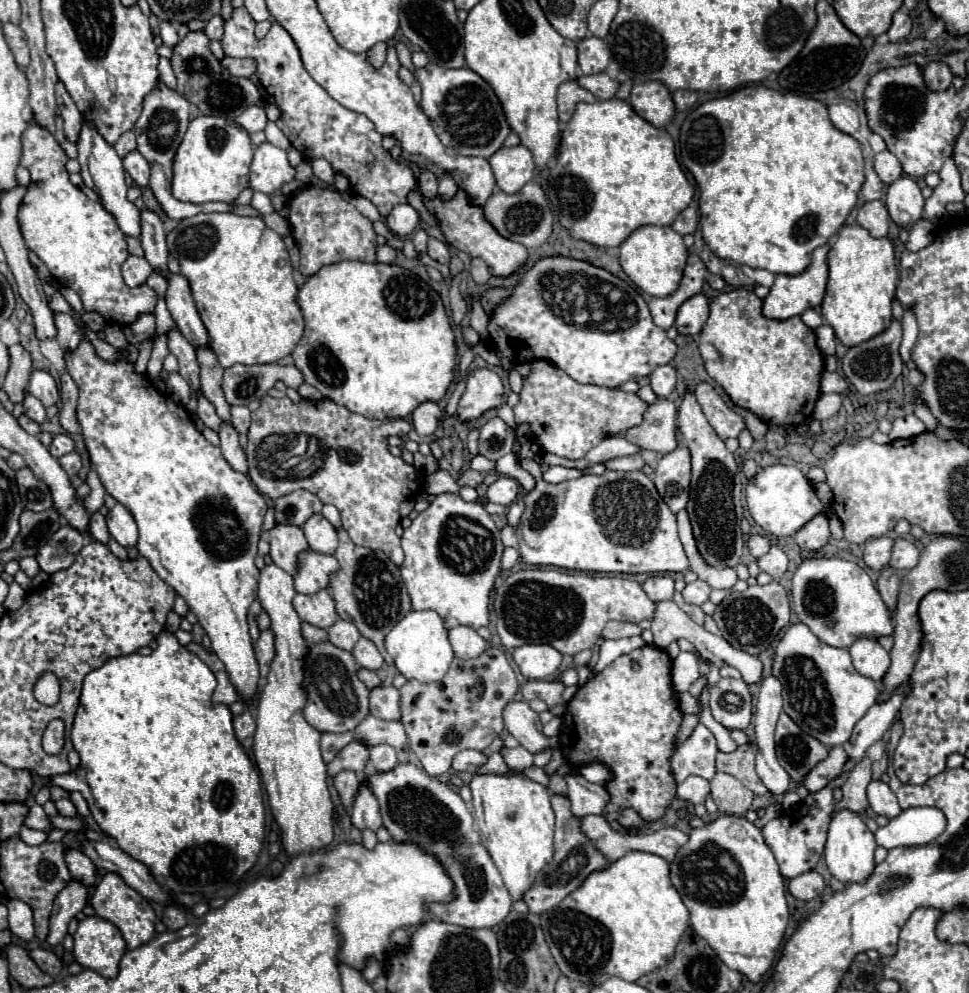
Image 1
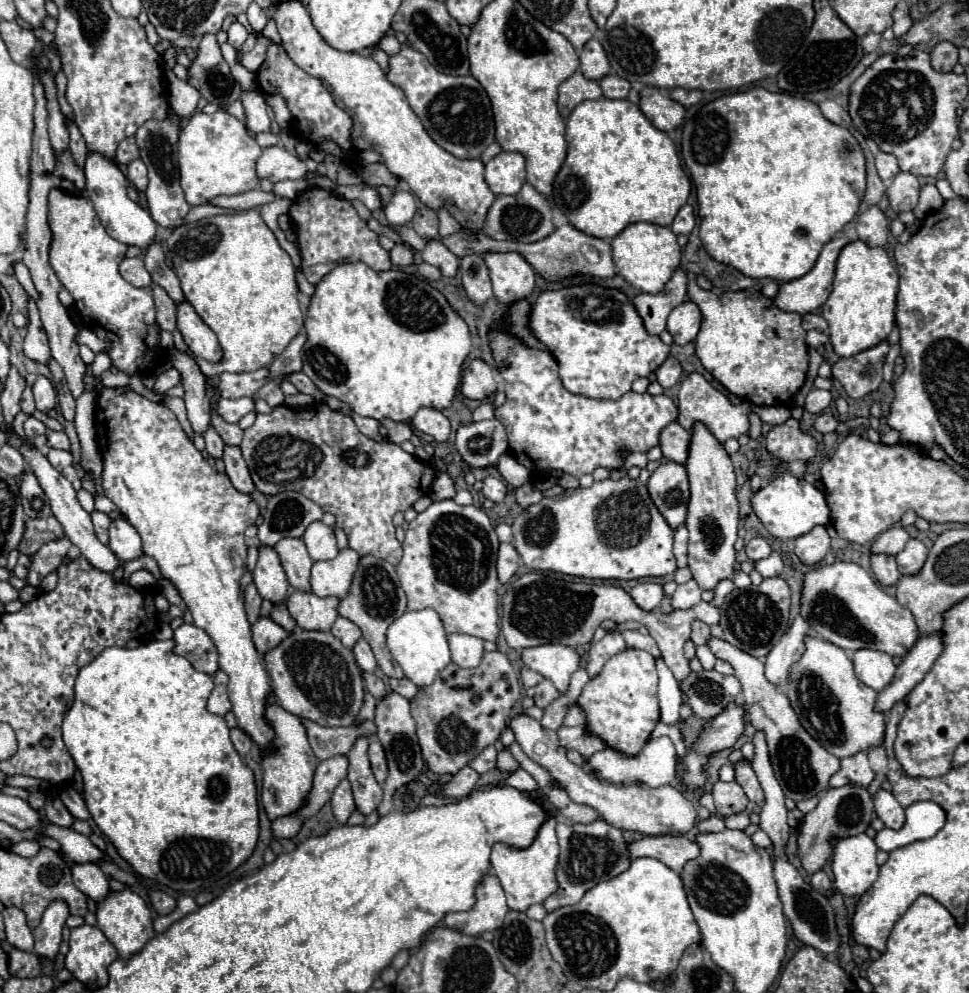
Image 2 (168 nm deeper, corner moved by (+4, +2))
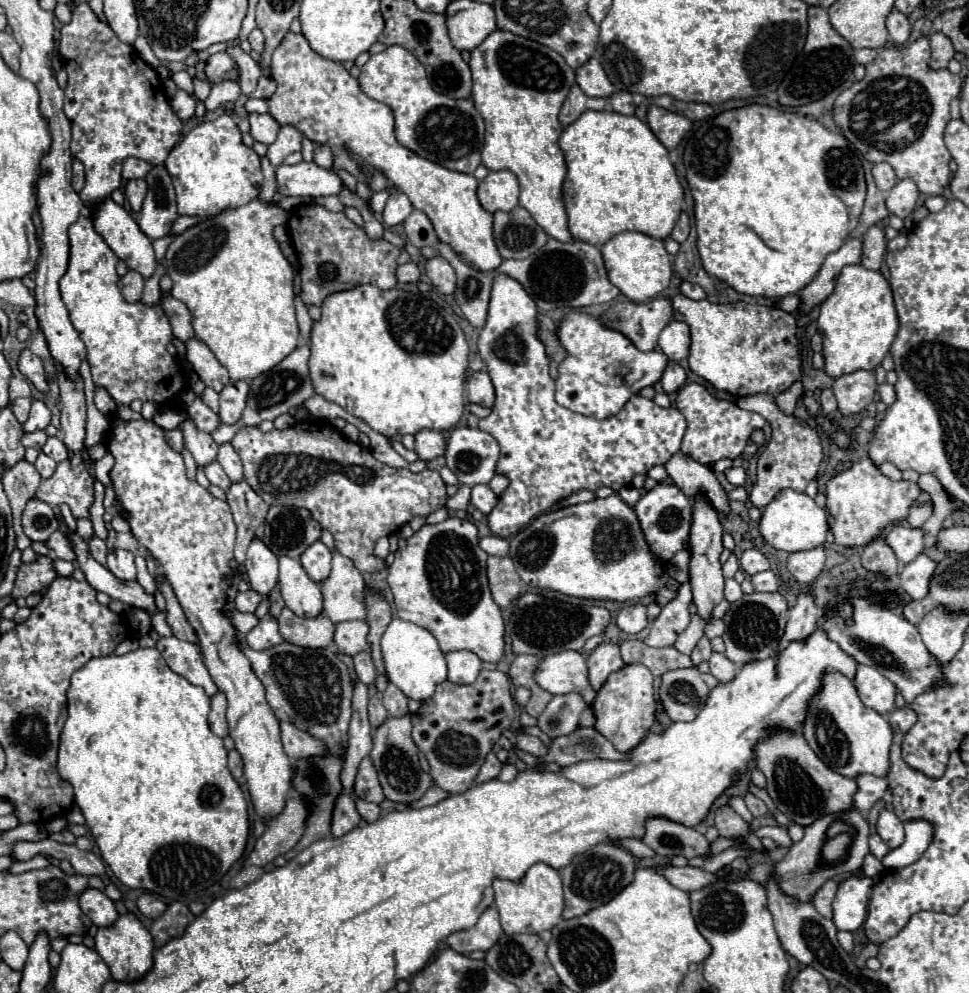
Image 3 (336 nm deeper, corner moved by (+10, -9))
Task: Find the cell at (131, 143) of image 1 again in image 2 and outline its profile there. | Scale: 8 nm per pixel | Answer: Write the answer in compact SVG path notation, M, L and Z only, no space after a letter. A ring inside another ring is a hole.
M134 137L124 139L124 141L118 145L118 151L116 151L116 159L118 159L118 163L128 165L130 161L134 161L134 159L138 159L138 157L140 157L140 149L138 149Z

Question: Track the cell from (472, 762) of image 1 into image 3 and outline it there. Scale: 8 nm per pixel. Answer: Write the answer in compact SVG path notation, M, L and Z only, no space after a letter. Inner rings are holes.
M490 752L490 754L488 754L488 758L486 758L486 762L482 764L482 768L480 768L480 772L478 772L478 776L476 776L476 784L498 778L500 770L502 770L502 764L500 764L500 762L498 762L498 758L494 756L494 752Z

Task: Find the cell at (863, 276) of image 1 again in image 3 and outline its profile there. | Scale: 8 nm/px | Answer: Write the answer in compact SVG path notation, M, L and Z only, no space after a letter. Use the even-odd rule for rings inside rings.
M862 264L844 266L834 292L820 304L818 328L824 338L822 354L828 376L838 378L856 370L874 370L888 354L898 332L892 290L882 272L868 270Z

